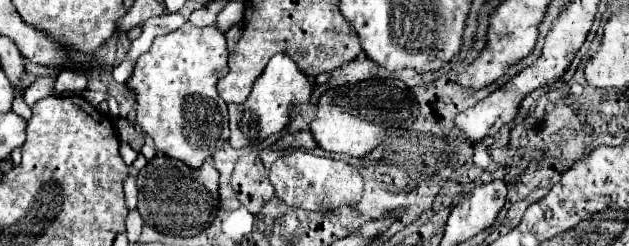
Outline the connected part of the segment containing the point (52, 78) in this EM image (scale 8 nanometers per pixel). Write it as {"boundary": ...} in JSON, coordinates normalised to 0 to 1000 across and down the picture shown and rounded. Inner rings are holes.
{"boundary":[[[91,301],[60,317],[60,325],[38,374],[38,407],[41,407],[41,423],[45,423],[45,431],[54,431],[60,407],[83,386],[86,378],[89,321]]]}

